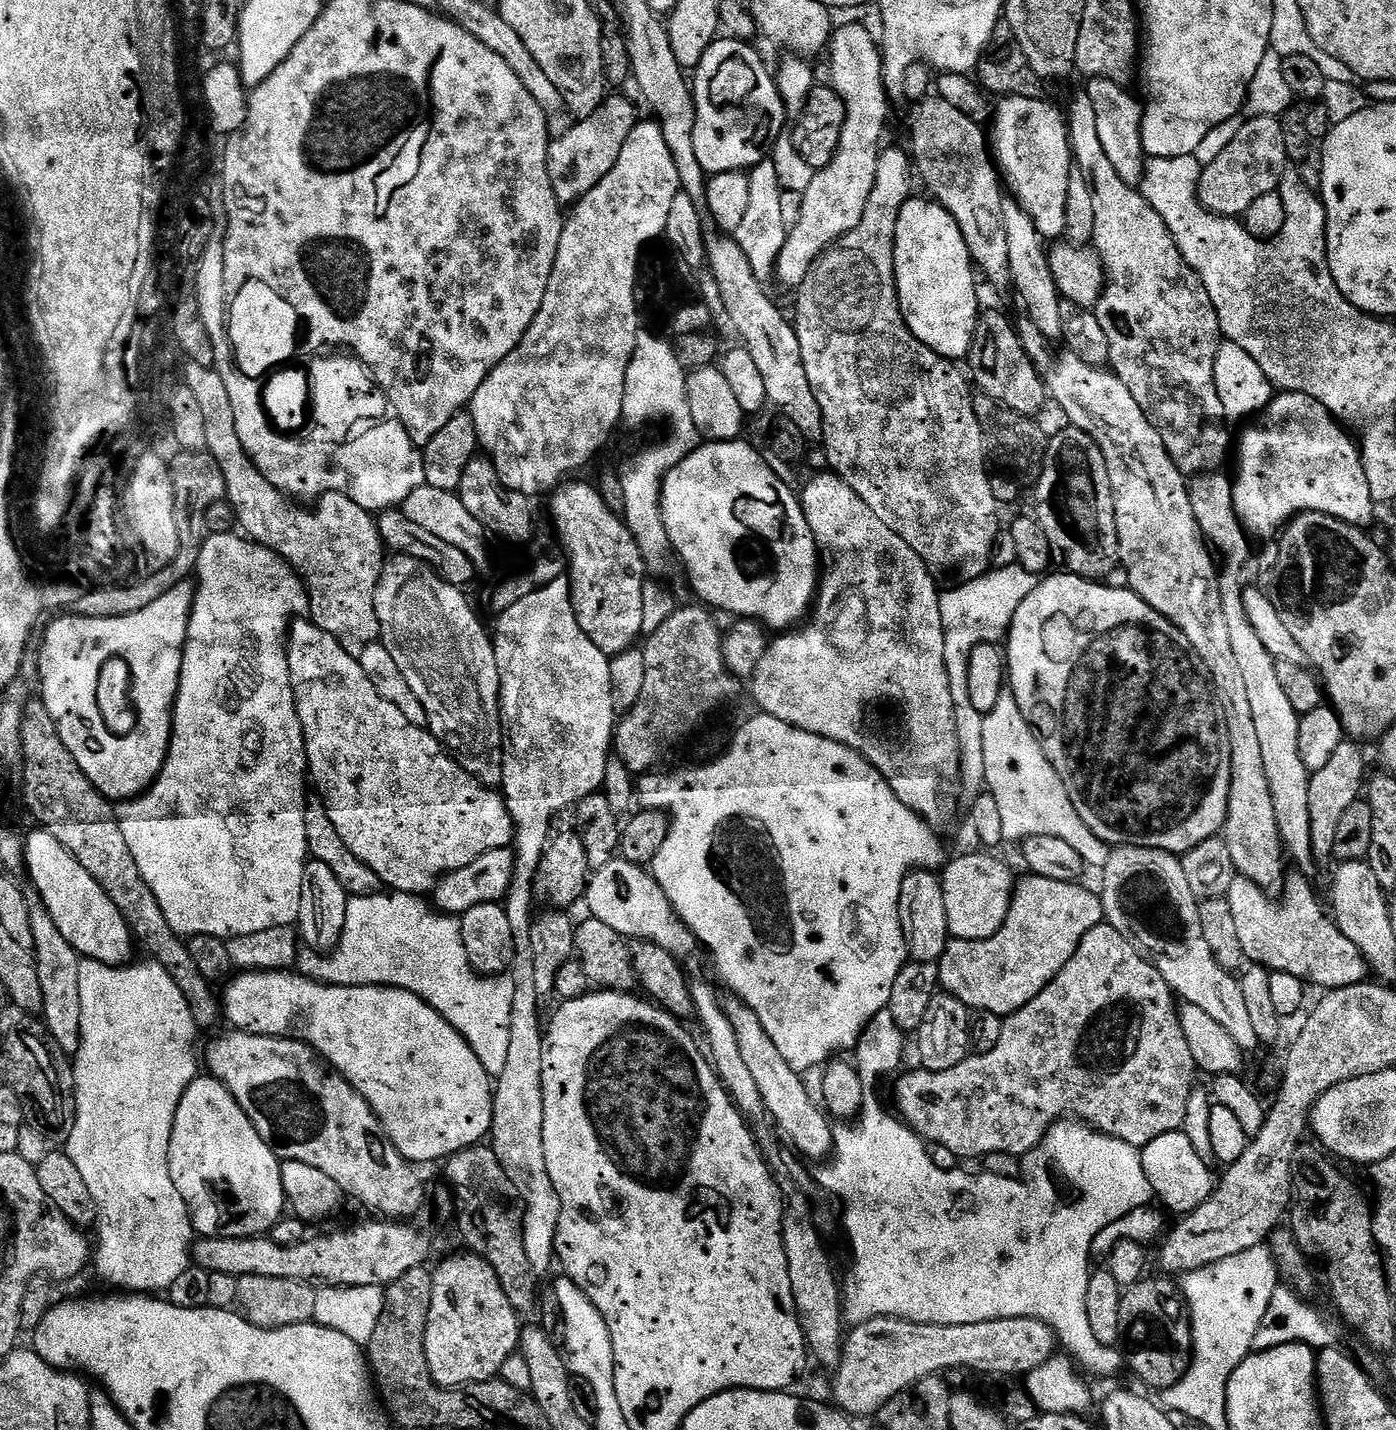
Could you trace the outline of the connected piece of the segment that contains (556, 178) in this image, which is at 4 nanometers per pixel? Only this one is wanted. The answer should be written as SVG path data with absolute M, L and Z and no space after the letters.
M609 95L592 116L577 119L571 130L549 143L548 173L561 205L575 205L614 170L614 162L618 162L618 154L622 154L622 146L626 146L626 138L630 138L630 130L637 122L636 108L630 101Z

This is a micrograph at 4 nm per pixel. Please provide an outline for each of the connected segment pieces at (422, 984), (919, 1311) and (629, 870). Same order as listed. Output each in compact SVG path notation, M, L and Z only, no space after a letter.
M381 890L375 892L373 896L351 897L346 906L346 926L342 930L342 938L337 942L336 947L327 954L315 952L312 948L301 947L297 954L295 967L298 969L300 975L311 980L316 980L320 984L401 988L418 998L422 998L430 1007L438 1010L438 1014L442 1014L442 1018L446 1018L446 1022L450 1022L450 1026L454 1026L454 1030L458 1030L458 1034L462 1034L466 1038L466 1042L474 1050L474 1054L478 1054L478 1062L482 1062L482 1066L486 1066L488 1075L493 1078L500 1076L503 1068L506 1066L506 1057L510 1046L510 1010L512 1009L512 999L514 998L514 982L512 981L511 975L481 976L477 973L472 968L470 958L467 957L466 948L463 945L463 938L460 933L460 920L455 915L445 914L437 910L429 901L428 905L424 900L427 899L421 898L419 895L411 892L393 892L391 890Z
M872 1098L865 1099L855 1123L851 1126L837 1127L833 1131L834 1151L827 1163L823 1165L825 1168L816 1176L817 1182L830 1195L837 1196L844 1203L844 1232L848 1235L848 1248L852 1251L848 1281L845 1279L842 1284L842 1307L845 1321L855 1326L865 1324L868 1320L873 1320L875 1316L897 1316L900 1320L912 1320L915 1324L969 1324L998 1318L1029 1316L1035 1320L1046 1321L1056 1333L1059 1347L1069 1357L1076 1360L1080 1358L1094 1375L1116 1376L1120 1371L1125 1371L1125 1357L1115 1347L1098 1342L1098 1338L1094 1338L1094 1330L1090 1327L1090 1317L1086 1315L1086 1286L1090 1275L1091 1243L1094 1242L1098 1232L1106 1229L1111 1223L1118 1222L1131 1211L1147 1208L1153 1203L1154 1193L1150 1186L1150 1178L1146 1178L1146 1170L1142 1170L1142 1158L1139 1151L1118 1138L1107 1136L1105 1132L1097 1132L1095 1128L1083 1122L1065 1118L1053 1124L1039 1146L1030 1153L1031 1159L1036 1159L1036 1173L1032 1176L1032 1184L1022 1184L1023 1182L1019 1179L1010 1177L994 1177L985 1174L978 1175L977 1180L964 1180L963 1171L938 1170L938 1166L930 1162L928 1144L921 1140L918 1133L908 1127L899 1115L889 1112L878 1101Z
M617 858L606 866L595 869L591 873L586 889L586 904L591 919L606 922L610 930L629 941L653 940L662 950L670 950L670 954L677 958L685 958L698 948L696 936L676 912L666 898L662 886L652 877L651 871L645 870L639 864L631 864L629 860Z

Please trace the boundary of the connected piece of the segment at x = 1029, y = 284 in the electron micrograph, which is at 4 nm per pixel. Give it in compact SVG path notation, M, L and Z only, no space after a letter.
M1005 199L1002 206L1002 218L1006 222L1006 246L1010 253L1010 272L1012 274L1011 287L1016 288L1020 300L1024 303L1027 319L1038 326L1040 333L1049 342L1059 341L1062 337L1062 312L1060 310L1060 291L1054 286L1054 274L1048 261L1049 249L1046 247L1045 237L1040 235L1038 226L1022 210L1022 206L1015 200Z

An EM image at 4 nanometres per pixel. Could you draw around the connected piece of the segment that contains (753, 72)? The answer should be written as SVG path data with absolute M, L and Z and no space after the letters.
M717 38L694 70L691 81L696 100L694 154L698 154L706 174L751 170L770 156L778 138L785 135L786 115L780 88L775 75L768 73L763 58L752 46L743 40Z

